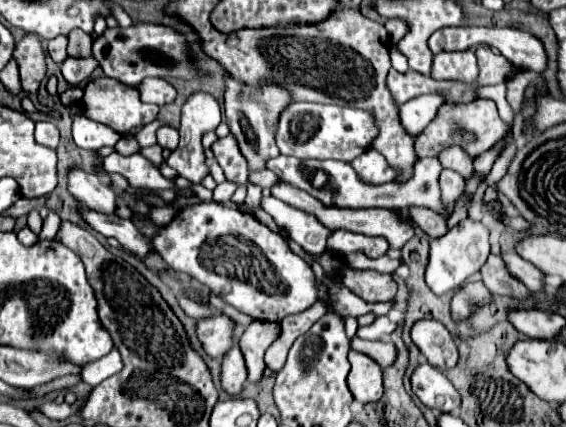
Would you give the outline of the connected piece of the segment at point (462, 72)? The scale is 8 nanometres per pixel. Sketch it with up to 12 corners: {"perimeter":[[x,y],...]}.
{"perimeter":[[469,49],[437,53],[431,77],[473,83],[477,57]]}

